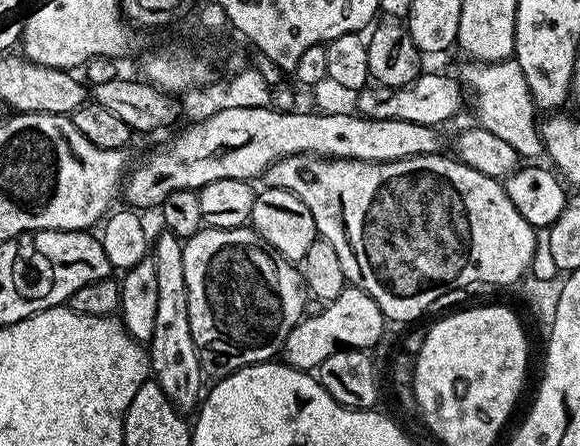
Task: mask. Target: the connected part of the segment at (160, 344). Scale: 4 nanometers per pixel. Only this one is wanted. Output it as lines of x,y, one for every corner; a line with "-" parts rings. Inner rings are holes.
161,232
161,237
155,238
150,249
150,260
156,264
158,271
158,312
154,319
154,335
146,343
146,352
150,366
151,376
156,384
162,387
166,399
172,406
181,411
195,410
202,401
202,389
200,393
200,377
202,370
198,351
194,347
194,335
190,335
190,311
188,310
188,296
186,295
186,271
182,267
182,255
184,254
184,241
175,237
173,233

